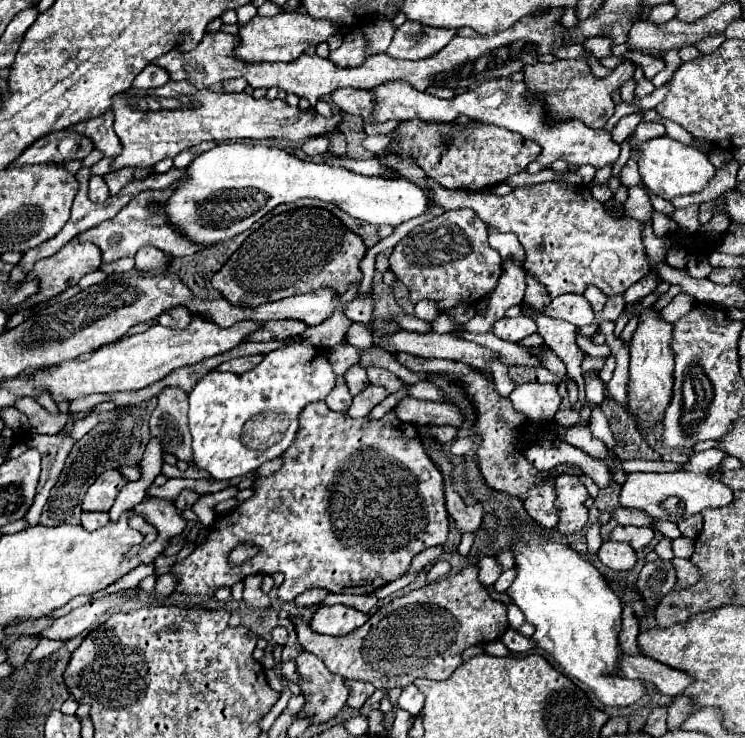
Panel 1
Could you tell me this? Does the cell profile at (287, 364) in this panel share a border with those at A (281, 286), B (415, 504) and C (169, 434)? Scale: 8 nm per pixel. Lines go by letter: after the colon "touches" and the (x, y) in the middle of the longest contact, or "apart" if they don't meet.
A: apart
B: touches (298, 423)
C: touches (190, 432)

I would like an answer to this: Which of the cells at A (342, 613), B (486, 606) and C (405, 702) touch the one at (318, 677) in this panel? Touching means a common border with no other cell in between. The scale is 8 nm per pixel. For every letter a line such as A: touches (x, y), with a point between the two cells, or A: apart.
A: apart
B: touches (323, 663)
C: apart

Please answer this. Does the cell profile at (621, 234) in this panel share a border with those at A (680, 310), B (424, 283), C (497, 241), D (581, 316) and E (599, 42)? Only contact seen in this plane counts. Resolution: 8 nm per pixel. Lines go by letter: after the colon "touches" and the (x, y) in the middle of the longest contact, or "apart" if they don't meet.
A: apart
B: touches (470, 209)
C: touches (516, 237)
D: touches (567, 293)
E: apart

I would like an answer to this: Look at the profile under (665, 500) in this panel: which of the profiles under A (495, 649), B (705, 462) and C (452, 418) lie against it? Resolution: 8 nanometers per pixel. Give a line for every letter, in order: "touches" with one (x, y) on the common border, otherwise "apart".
A: apart
B: touches (697, 472)
C: apart

